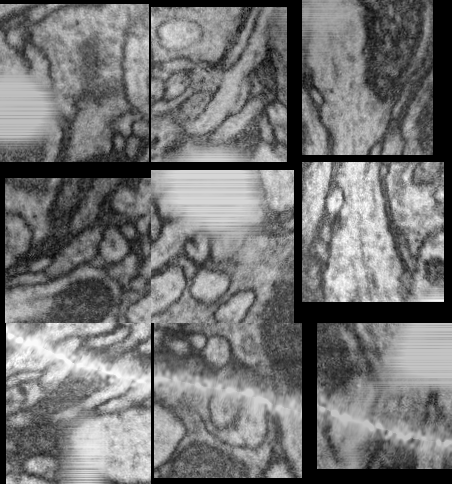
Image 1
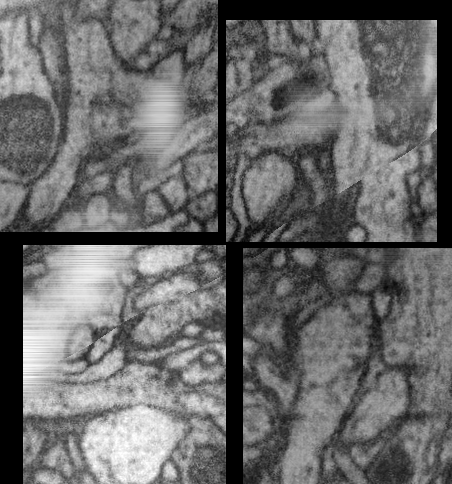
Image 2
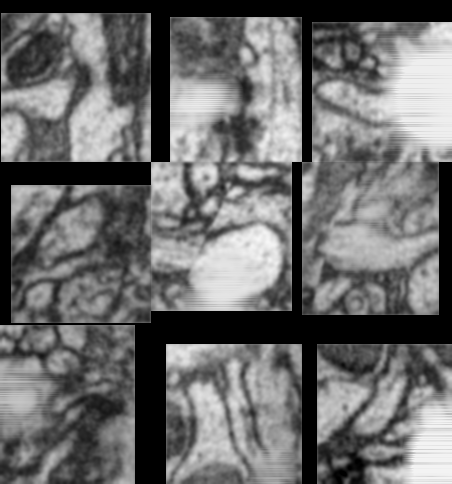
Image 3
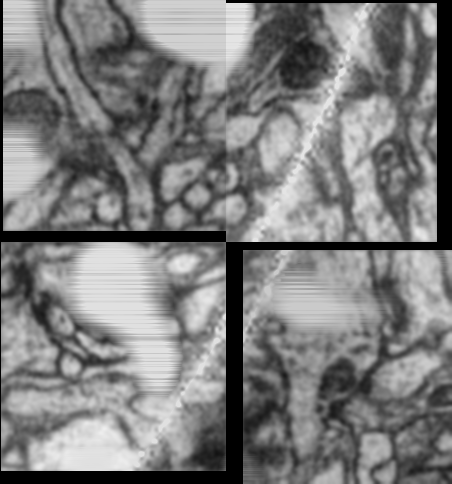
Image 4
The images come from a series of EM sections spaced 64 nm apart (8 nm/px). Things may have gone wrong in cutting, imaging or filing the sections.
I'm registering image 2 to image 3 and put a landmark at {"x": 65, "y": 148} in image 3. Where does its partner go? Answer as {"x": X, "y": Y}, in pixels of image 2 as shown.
{"x": 329, "y": 181}

